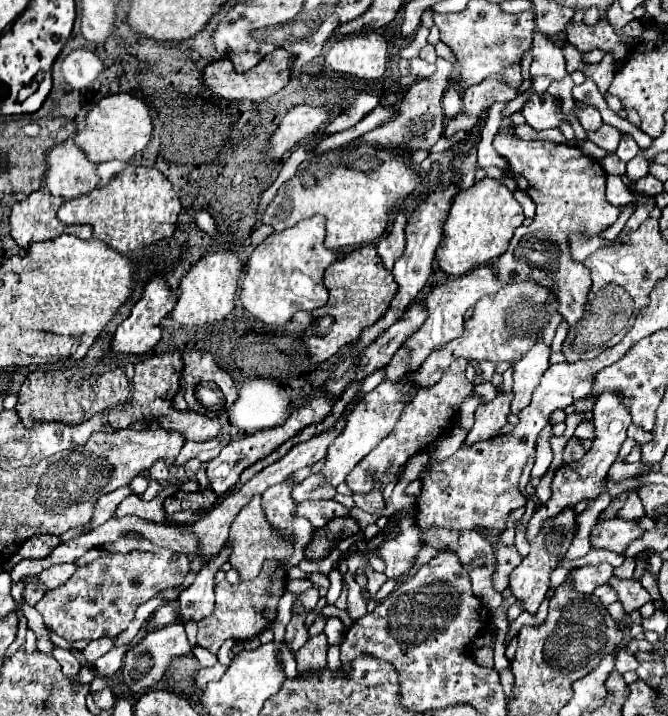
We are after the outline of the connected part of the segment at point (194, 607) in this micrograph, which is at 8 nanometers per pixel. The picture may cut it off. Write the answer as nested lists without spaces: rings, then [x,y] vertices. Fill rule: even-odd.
[[[230,548],[222,550],[222,558],[214,562],[214,566],[206,566],[206,570],[200,570],[196,574],[194,584],[180,594],[178,600],[178,622],[200,622],[202,618],[210,616],[214,610],[214,574],[226,562],[226,554],[230,554]]]

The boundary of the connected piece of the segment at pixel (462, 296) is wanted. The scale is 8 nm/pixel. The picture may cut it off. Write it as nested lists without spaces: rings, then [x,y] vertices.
[[[478,266],[478,270],[470,270],[470,274],[464,274],[462,278],[450,278],[446,284],[436,286],[426,296],[426,300],[422,302],[422,306],[428,312],[426,322],[390,358],[390,362],[386,364],[384,380],[402,382],[406,378],[406,374],[412,374],[412,372],[420,370],[420,366],[430,356],[430,352],[440,350],[446,342],[450,342],[450,340],[454,340],[454,338],[458,338],[462,334],[464,312],[470,306],[474,306],[482,296],[494,294],[498,288],[502,288],[502,282],[498,282],[498,278],[494,278],[494,274],[490,274],[490,266]]]

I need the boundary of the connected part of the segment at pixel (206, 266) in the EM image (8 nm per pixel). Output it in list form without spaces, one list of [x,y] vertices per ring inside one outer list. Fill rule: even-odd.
[[[210,252],[200,258],[190,272],[180,280],[180,294],[170,312],[170,318],[180,326],[198,326],[204,328],[216,320],[224,320],[234,310],[238,278],[242,272],[242,260],[236,252]]]

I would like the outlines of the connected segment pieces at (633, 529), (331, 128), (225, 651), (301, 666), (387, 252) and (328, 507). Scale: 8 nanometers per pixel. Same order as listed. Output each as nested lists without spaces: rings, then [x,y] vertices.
[[[610,518],[610,520],[598,520],[590,532],[590,544],[592,548],[610,550],[622,554],[626,546],[642,536],[642,530],[636,526],[636,522],[628,522],[622,518]]]
[[[358,94],[352,104],[338,116],[334,118],[328,126],[326,132],[334,134],[334,132],[342,132],[346,128],[352,128],[356,122],[360,122],[368,112],[372,112],[376,106],[380,104],[380,98],[376,94]]]
[[[228,639],[222,644],[221,648],[217,653],[217,659],[219,663],[225,666],[230,665],[231,663],[230,652],[231,652],[231,648],[234,646],[235,643],[236,643],[235,640]]]
[[[318,634],[310,638],[298,652],[296,652],[296,662],[298,662],[298,676],[304,674],[318,674],[326,668],[326,636]]]
[[[400,210],[396,212],[396,220],[392,224],[392,230],[388,236],[382,236],[376,244],[378,256],[384,262],[386,270],[392,270],[394,262],[402,256],[404,246],[406,246],[406,234],[404,234],[404,226],[406,226],[406,214]]]
[[[308,500],[298,504],[294,510],[294,516],[308,518],[314,528],[322,528],[326,526],[328,520],[336,516],[346,516],[346,514],[348,514],[348,508],[338,504],[336,500]]]

